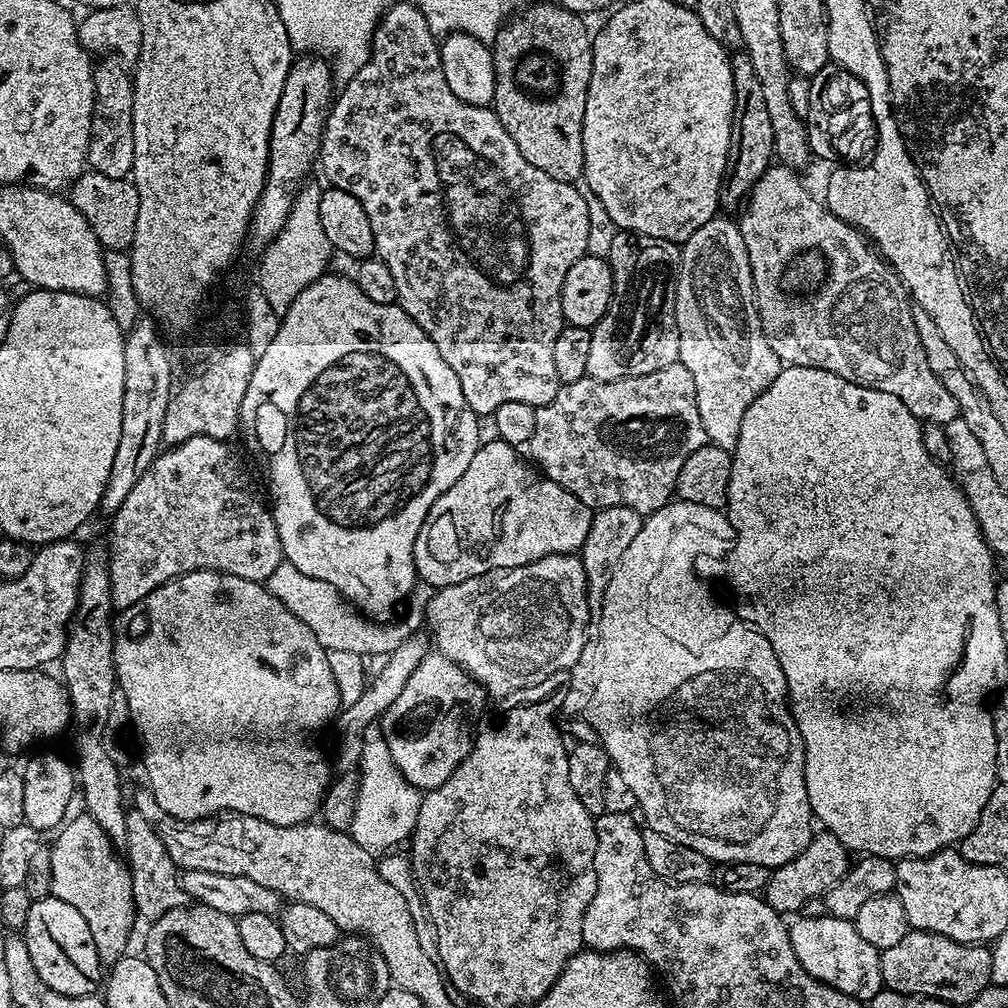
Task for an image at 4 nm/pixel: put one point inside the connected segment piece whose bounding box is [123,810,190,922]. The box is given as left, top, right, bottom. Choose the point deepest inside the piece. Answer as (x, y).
(156, 889)

